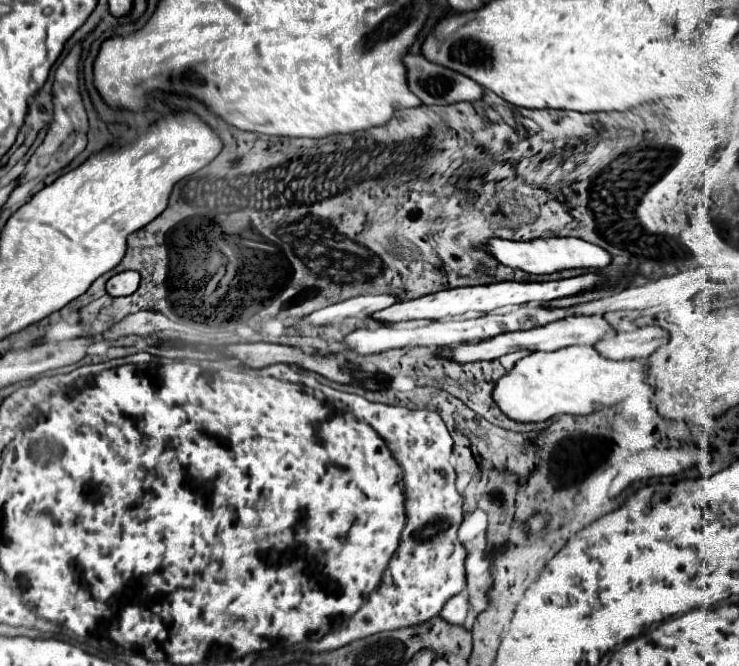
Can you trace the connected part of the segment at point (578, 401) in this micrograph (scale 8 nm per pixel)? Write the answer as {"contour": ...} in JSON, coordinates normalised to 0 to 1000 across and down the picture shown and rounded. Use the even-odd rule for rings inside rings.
{"contour":[[[779,518],[779,521],[766,521],[766,524],[755,524],[747,530],[733,530],[725,527],[709,539],[704,539],[696,554],[690,560],[685,560],[682,566],[677,566],[677,572],[668,581],[668,602],[677,608],[677,614],[693,626],[696,632],[706,632],[706,635],[717,635],[717,632],[739,632],[750,623],[798,623],[806,617],[815,617],[817,611],[828,611],[839,602],[844,602],[853,587],[866,578],[874,575],[877,566],[877,551],[874,545],[863,542],[863,539],[847,539],[847,542],[828,542],[815,536],[804,521],[790,521],[790,518]],[[834,563],[842,563],[839,569],[839,587],[834,587]]]}

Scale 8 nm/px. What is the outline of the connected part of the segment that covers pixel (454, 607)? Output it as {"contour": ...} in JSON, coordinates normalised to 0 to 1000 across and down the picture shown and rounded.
{"contour":[[[617,893],[617,896],[612,896],[612,899],[598,911],[595,926],[601,926],[606,935],[628,938],[631,920],[633,920],[633,902],[631,902],[625,893]]]}

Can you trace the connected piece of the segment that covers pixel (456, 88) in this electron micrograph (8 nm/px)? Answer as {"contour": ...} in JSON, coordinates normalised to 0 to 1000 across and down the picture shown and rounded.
{"contour":[[[555,80],[547,86],[547,95],[552,101],[552,128],[574,158],[647,152],[655,143],[655,131],[636,116],[585,95],[568,80]]]}

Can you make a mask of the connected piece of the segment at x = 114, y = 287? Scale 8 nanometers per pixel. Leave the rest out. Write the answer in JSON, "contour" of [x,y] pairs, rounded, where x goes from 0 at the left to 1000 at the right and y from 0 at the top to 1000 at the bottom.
{"contour":[[[165,407],[160,413],[152,413],[143,425],[143,440],[152,446],[165,446],[165,443],[179,443],[187,434],[189,425],[189,410],[187,407]]]}

